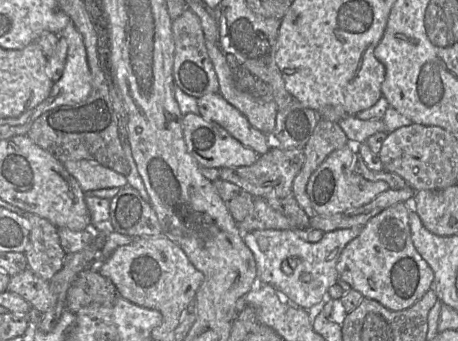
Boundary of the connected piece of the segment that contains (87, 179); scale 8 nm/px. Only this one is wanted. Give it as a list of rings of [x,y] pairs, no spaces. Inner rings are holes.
[[[69,160],[63,164],[85,193],[105,188],[123,188],[128,185],[126,176],[97,162]]]

